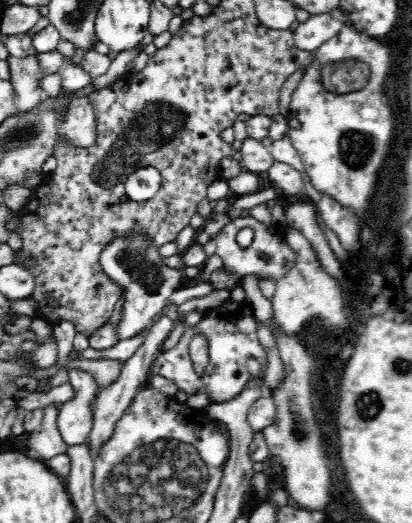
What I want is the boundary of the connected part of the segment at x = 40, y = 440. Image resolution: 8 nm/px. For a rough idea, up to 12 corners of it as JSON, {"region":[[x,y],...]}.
{"region":[[57,408],[43,410],[38,432],[22,440],[24,454],[46,462],[66,452]]}

